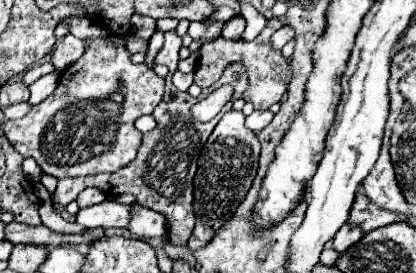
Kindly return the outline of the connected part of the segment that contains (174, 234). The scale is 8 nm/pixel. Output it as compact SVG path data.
M174 30L166 32L164 36L166 36L166 40L164 40L162 50L156 56L156 64L166 64L170 72L166 76L164 98L152 112L152 116L156 120L156 128L144 134L144 142L140 144L138 156L128 166L120 168L116 174L98 174L98 176L86 176L86 178L60 180L58 188L56 188L56 202L64 204L64 206L70 204L72 200L76 200L76 196L86 186L96 186L102 192L112 194L112 196L124 194L126 190L134 192L140 206L158 210L168 218L170 244L180 246L180 244L188 242L192 228L194 228L194 220L196 220L192 202L194 202L194 174L196 174L196 164L198 164L198 152L206 144L214 126L218 124L220 114L210 122L198 122L196 118L192 118L190 108L196 102L196 98L192 98L186 92L176 90L172 84L172 74L178 68L178 50L182 46L182 38L178 38Z

